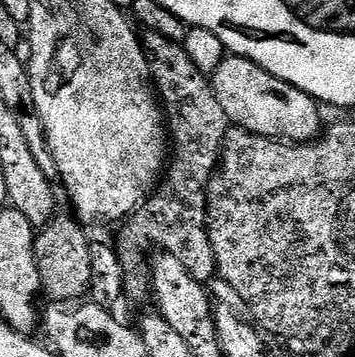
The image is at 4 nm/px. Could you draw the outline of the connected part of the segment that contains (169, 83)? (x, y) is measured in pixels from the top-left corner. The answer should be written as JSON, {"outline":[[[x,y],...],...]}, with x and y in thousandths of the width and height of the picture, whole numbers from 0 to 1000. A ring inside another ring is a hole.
{"outline":[[[406,92],[400,98],[397,115],[403,120],[403,143],[414,148],[414,176],[425,193],[425,227],[437,232],[437,249],[442,255],[442,272],[459,300],[459,317],[465,322],[468,350],[476,356],[476,387],[487,401],[487,429],[476,443],[476,473],[468,479],[465,496],[456,501],[454,518],[428,541],[425,552],[369,602],[363,619],[344,636],[346,667],[358,681],[349,689],[338,686],[332,692],[335,725],[341,728],[341,751],[352,762],[363,762],[363,773],[349,776],[346,782],[346,821],[363,838],[372,835],[380,846],[403,846],[411,840],[414,829],[428,821],[428,779],[425,779],[425,751],[420,742],[420,711],[414,717],[411,700],[423,689],[442,689],[451,703],[465,709],[482,709],[487,717],[499,720],[518,739],[521,751],[535,762],[561,790],[575,796],[592,793],[589,784],[597,776],[600,782],[611,768],[611,748],[606,739],[606,709],[600,706],[600,683],[589,672],[583,658],[583,521],[594,510],[594,490],[611,465],[611,445],[620,440],[623,423],[628,417],[628,395],[639,387],[639,370],[645,361],[645,345],[639,328],[634,325],[634,311],[625,308],[623,291],[611,291],[611,269],[600,258],[594,244],[594,221],[586,210],[569,207],[552,179],[544,179],[544,171],[532,162],[532,148],[524,143],[524,134],[515,123],[490,118],[482,109],[470,109],[454,95],[434,92]]]}

